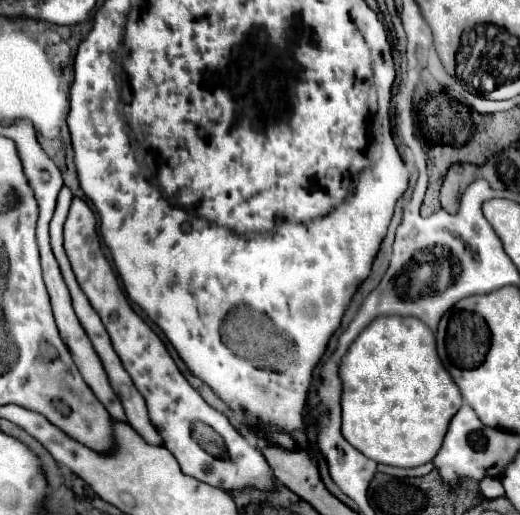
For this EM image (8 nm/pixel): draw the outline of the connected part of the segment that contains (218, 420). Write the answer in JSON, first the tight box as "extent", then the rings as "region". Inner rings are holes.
{"extent":[64,198,272,490],"region":[[[72,198],[72,206],[64,224],[64,248],[70,258],[72,270],[76,274],[76,280],[82,288],[82,292],[88,296],[94,310],[100,314],[112,346],[116,354],[120,356],[126,372],[130,374],[134,386],[144,396],[148,406],[148,416],[154,428],[158,430],[164,448],[174,452],[174,458],[178,460],[182,472],[194,476],[196,480],[202,480],[210,486],[222,488],[222,490],[236,490],[236,488],[248,488],[256,486],[260,490],[272,490],[272,476],[268,470],[268,464],[258,452],[230,422],[224,414],[210,408],[202,396],[188,384],[188,380],[180,374],[176,362],[168,354],[164,342],[154,334],[154,330],[130,308],[124,292],[118,286],[118,280],[112,272],[112,266],[102,254],[98,234],[96,234],[96,218],[94,212],[88,208],[88,204],[80,198]],[[192,422],[206,422],[210,428],[214,428],[222,438],[228,452],[228,458],[214,458],[210,456],[198,440],[192,436]]]}

